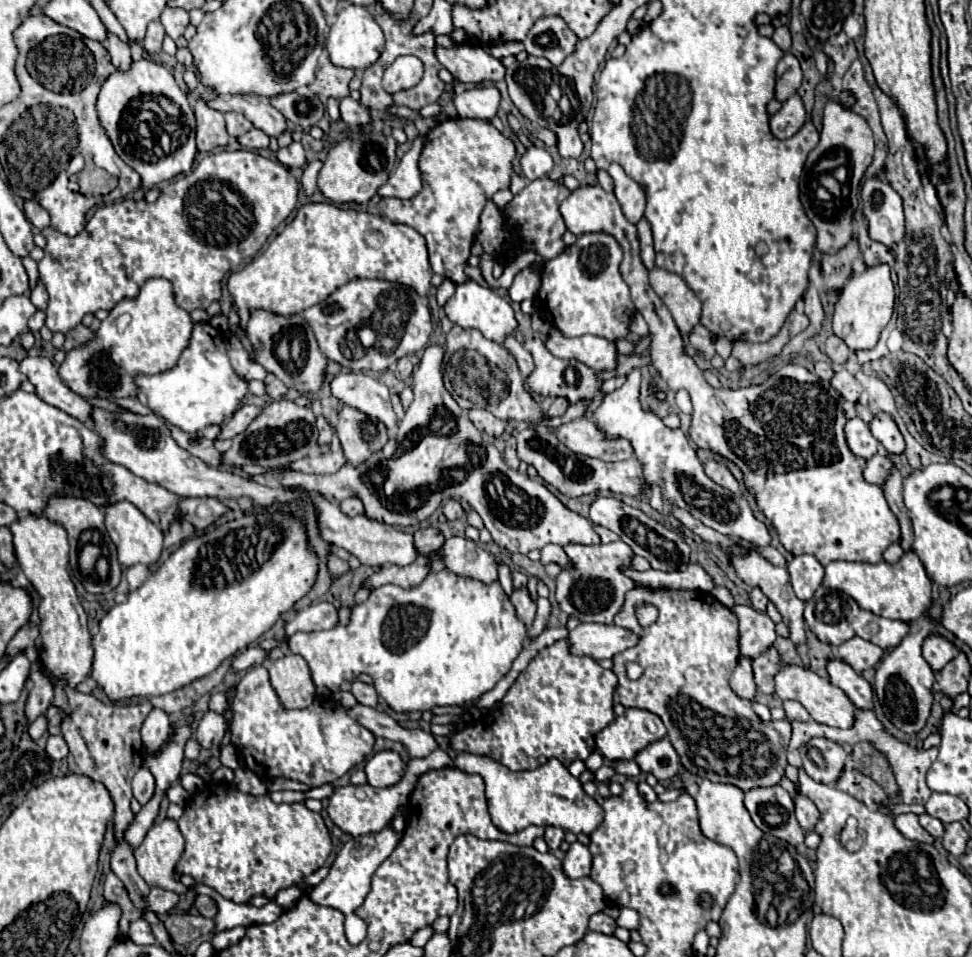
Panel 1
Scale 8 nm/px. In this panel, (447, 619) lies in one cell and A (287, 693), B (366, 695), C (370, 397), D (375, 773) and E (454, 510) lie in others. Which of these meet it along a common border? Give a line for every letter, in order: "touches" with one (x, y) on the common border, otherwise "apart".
A: touches (307, 667)
B: touches (376, 692)
C: apart
D: apart
E: apart

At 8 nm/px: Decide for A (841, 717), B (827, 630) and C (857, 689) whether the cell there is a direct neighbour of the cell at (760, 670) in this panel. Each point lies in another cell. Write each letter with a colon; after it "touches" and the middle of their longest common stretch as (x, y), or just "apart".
A: touches (774, 679)
B: apart
C: apart

